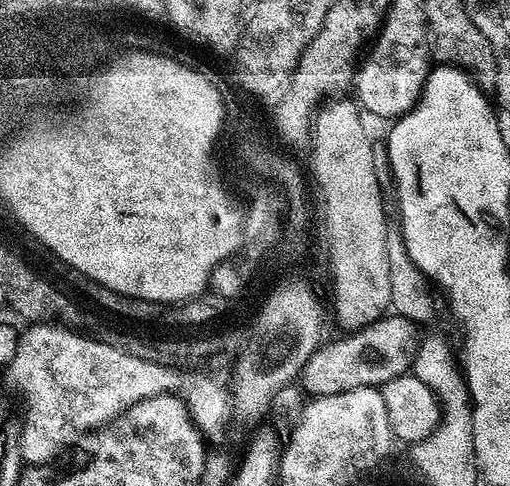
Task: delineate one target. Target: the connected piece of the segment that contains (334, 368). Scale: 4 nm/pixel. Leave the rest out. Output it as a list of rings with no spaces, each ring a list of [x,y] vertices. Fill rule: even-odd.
[[[395,313],[382,316],[359,332],[343,336],[334,343],[327,342],[314,351],[302,369],[300,384],[318,398],[348,392],[356,388],[381,387],[396,376],[407,374],[420,346],[419,326]]]

